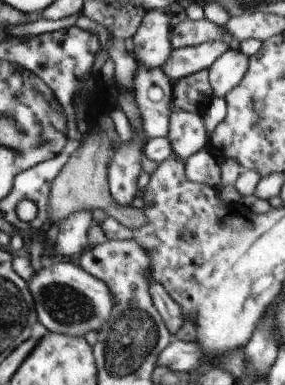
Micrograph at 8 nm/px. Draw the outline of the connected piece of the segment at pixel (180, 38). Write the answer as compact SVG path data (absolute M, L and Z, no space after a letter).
M201 17L199 20L185 19L173 27L170 42L172 48L182 48L202 44L213 40L223 40L223 35L228 33L225 26L220 26L208 19Z

